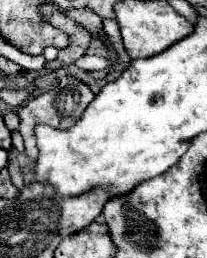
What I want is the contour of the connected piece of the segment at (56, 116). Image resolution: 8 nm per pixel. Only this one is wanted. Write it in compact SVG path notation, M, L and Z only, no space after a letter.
M64 75L58 79L58 85L52 87L52 91L46 91L38 97L34 97L26 107L18 107L16 113L20 117L20 135L24 137L24 147L26 147L26 153L36 159L38 155L38 149L36 149L36 137L34 137L34 125L38 123L48 123L52 127L58 127L58 129L68 129L72 127L80 115L84 113L84 109L90 105L90 101L94 99L96 95L92 93L92 89L88 85L84 85L80 79L76 77L70 77L70 75Z

